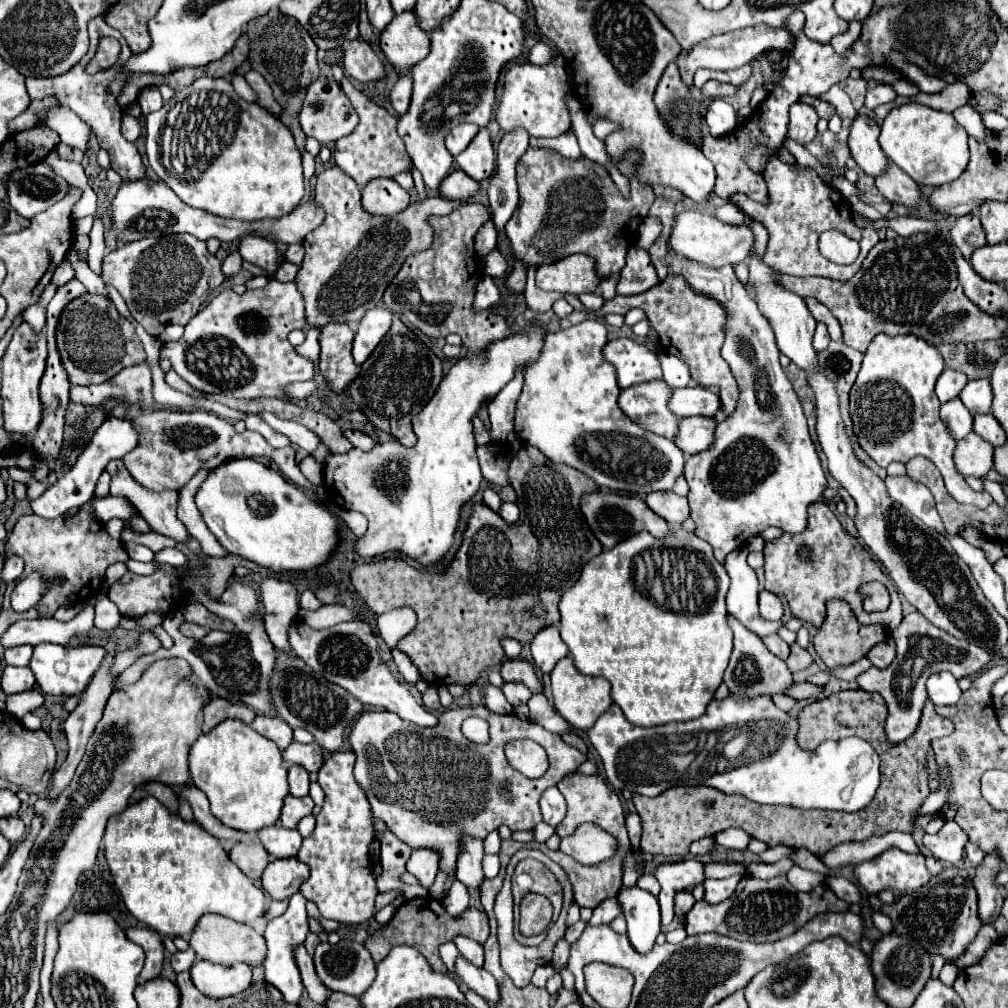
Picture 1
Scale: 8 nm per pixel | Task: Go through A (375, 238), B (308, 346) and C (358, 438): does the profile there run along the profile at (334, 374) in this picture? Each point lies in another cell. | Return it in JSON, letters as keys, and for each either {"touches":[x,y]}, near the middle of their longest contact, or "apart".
{"A":{"touches":[338,322]},"B":{"touches":[319,346]},"C":"apart"}

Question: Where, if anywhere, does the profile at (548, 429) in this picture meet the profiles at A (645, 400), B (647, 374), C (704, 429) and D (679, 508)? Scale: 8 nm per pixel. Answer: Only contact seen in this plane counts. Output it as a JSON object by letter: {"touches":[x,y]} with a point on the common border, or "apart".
{"A":{"touches":[637,423]},"B":{"touches":[611,363]},"C":{"touches":[679,448]},"D":{"touches":[657,491]}}

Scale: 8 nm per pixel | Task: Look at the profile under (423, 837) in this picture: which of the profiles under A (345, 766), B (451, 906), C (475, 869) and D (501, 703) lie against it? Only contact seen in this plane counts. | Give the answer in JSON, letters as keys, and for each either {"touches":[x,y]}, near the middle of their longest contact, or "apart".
{"A":{"touches":[360,784]},"B":{"touches":[448,891]},"C":{"touches":[459,851]},"D":{"touches":[495,711]}}

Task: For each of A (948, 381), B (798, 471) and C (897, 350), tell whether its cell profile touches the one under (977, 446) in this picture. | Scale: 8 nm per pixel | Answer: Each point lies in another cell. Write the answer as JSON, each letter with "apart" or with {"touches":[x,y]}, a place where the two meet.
{"A":"apart","B":"apart","C":{"touches":[954,462]}}

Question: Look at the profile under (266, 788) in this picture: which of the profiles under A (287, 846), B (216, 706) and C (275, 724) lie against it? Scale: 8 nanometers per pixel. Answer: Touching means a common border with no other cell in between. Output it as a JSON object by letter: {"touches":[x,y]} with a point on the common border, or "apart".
{"A":{"touches":[266,826]},"B":{"touches":[226,719]},"C":{"touches":[266,737]}}

